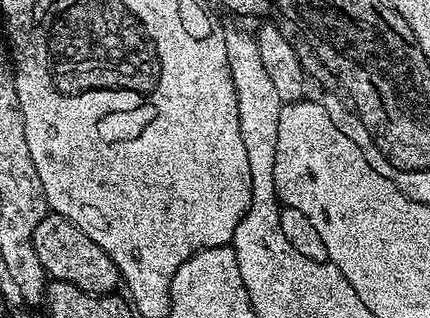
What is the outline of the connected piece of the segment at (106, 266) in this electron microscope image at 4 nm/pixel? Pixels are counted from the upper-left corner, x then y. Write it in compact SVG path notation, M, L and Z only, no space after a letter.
M49 212L42 223L34 227L32 242L38 263L42 263L45 274L52 281L65 281L81 289L83 293L115 294L121 288L120 272L114 259L110 259L110 255L106 255L106 251L102 251L102 247L98 247L98 243L90 239L90 235L83 233L62 215Z

